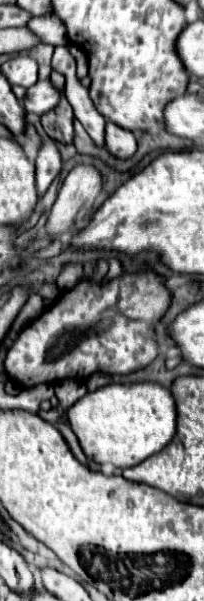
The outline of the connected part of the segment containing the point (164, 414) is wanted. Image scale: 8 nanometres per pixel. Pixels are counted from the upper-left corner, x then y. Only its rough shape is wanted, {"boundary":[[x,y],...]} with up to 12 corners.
{"boundary":[[153,382],[87,392],[67,420],[87,458],[127,468],[175,434]]}

